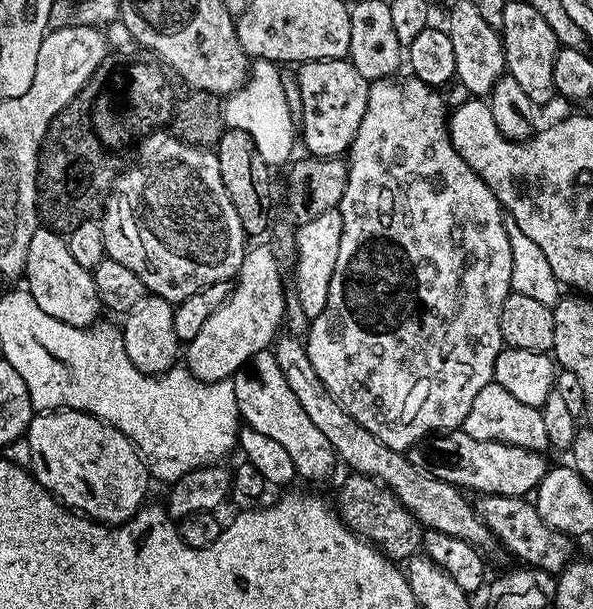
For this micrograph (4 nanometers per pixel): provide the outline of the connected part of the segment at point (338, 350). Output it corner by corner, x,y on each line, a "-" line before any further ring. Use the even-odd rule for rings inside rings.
406,75
403,81
398,80
381,77
370,82
368,105
348,150
347,186
344,187
342,201
337,205
342,217
342,234
340,255
336,255
336,271
332,271
332,283
328,287
328,303
324,303
324,311
311,320
304,344
317,375
336,403
340,403
340,407
344,407
344,411
348,411
348,415
364,427
364,431
372,431
380,443
388,443
388,447
399,451
408,451
424,437
457,430
472,408
472,399
476,399
485,385
493,382
494,364
498,352
504,348
500,335
500,307
512,291
512,245
508,243
504,210
496,195
488,183
484,183
484,179
480,179
480,175
464,163
456,147
452,147
448,105
446,109
438,94
441,92
413,75

